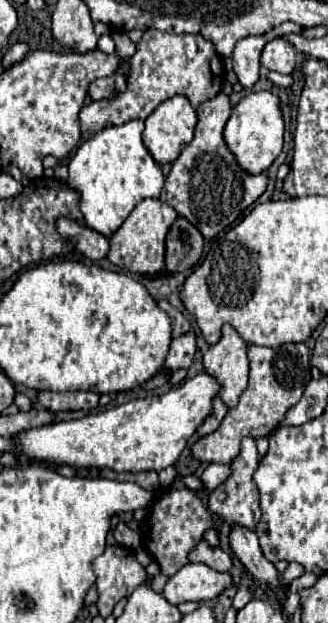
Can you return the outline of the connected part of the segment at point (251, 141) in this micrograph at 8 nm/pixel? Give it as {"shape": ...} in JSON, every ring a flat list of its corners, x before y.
{"shape":[[257,91,247,93,231,111,231,117,225,125,225,141,233,155,237,157,239,165,249,173,261,173,269,169,269,165,277,159,283,149,283,135,285,135,285,121,281,113,281,101,271,91]]}

